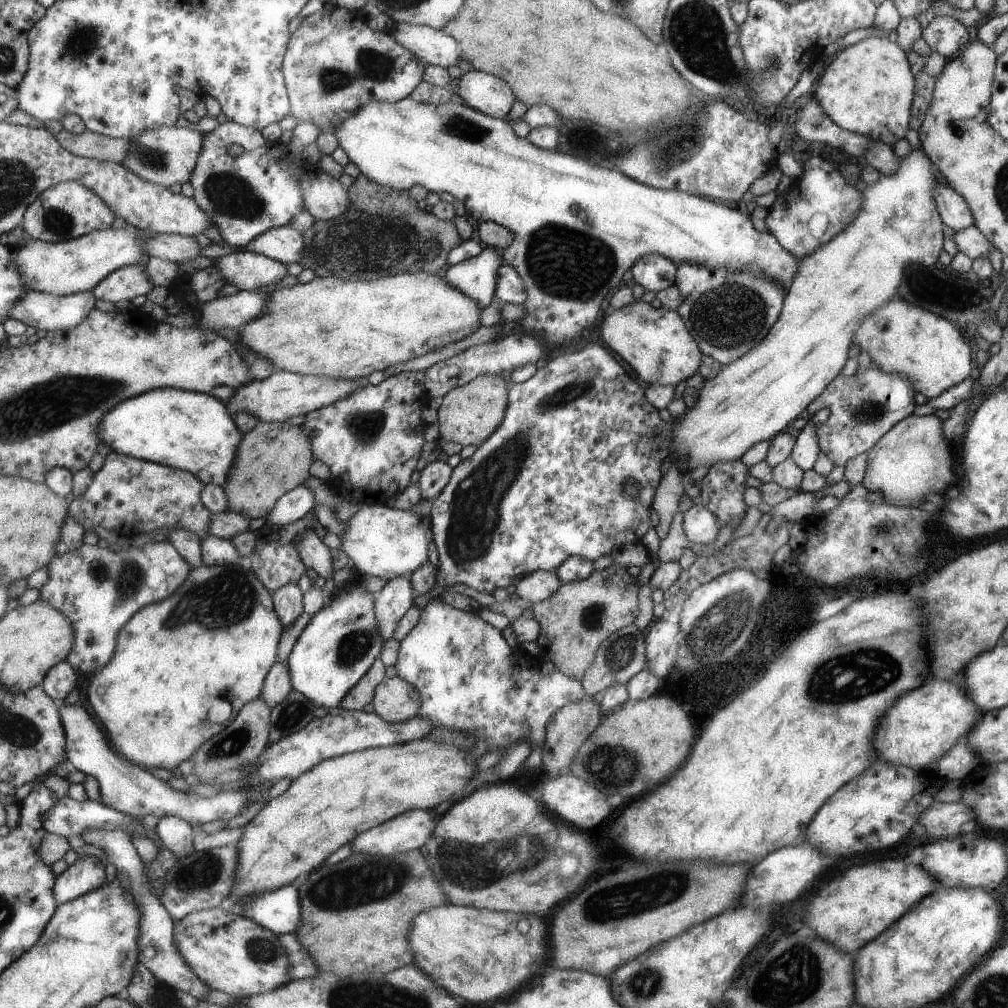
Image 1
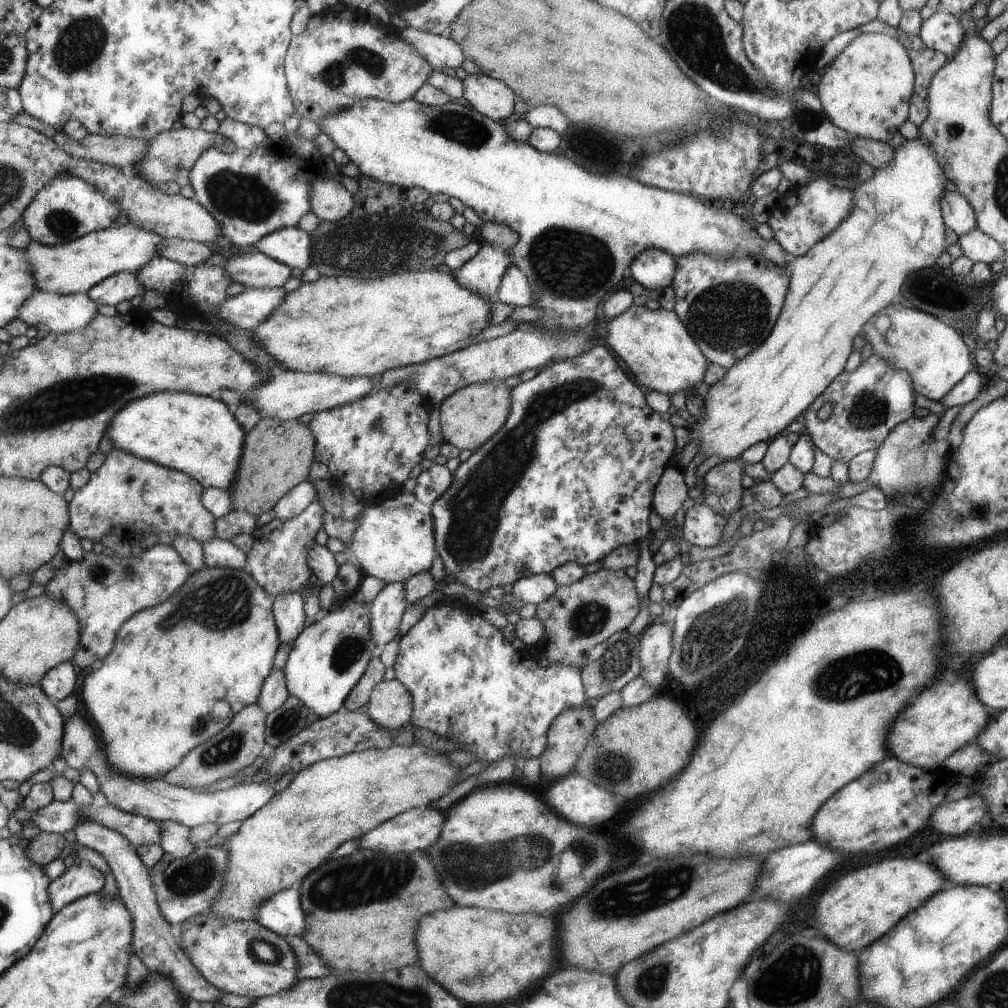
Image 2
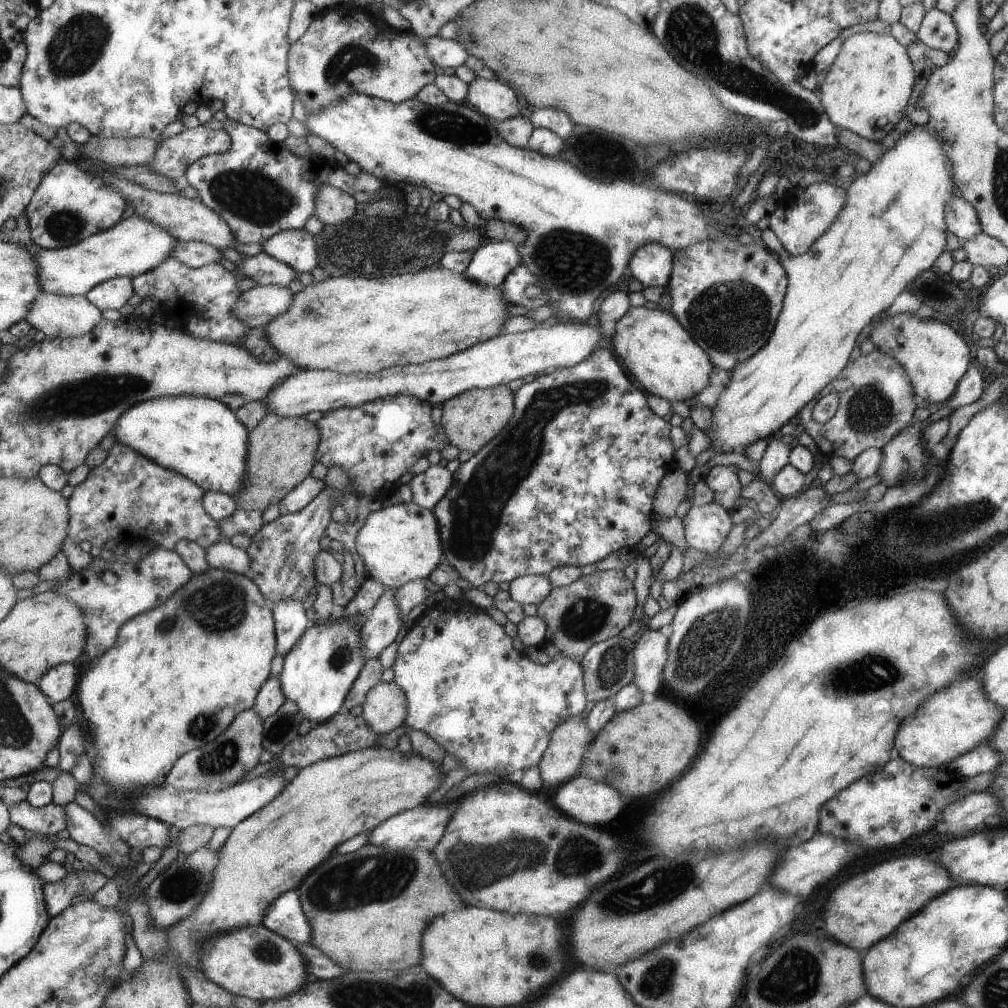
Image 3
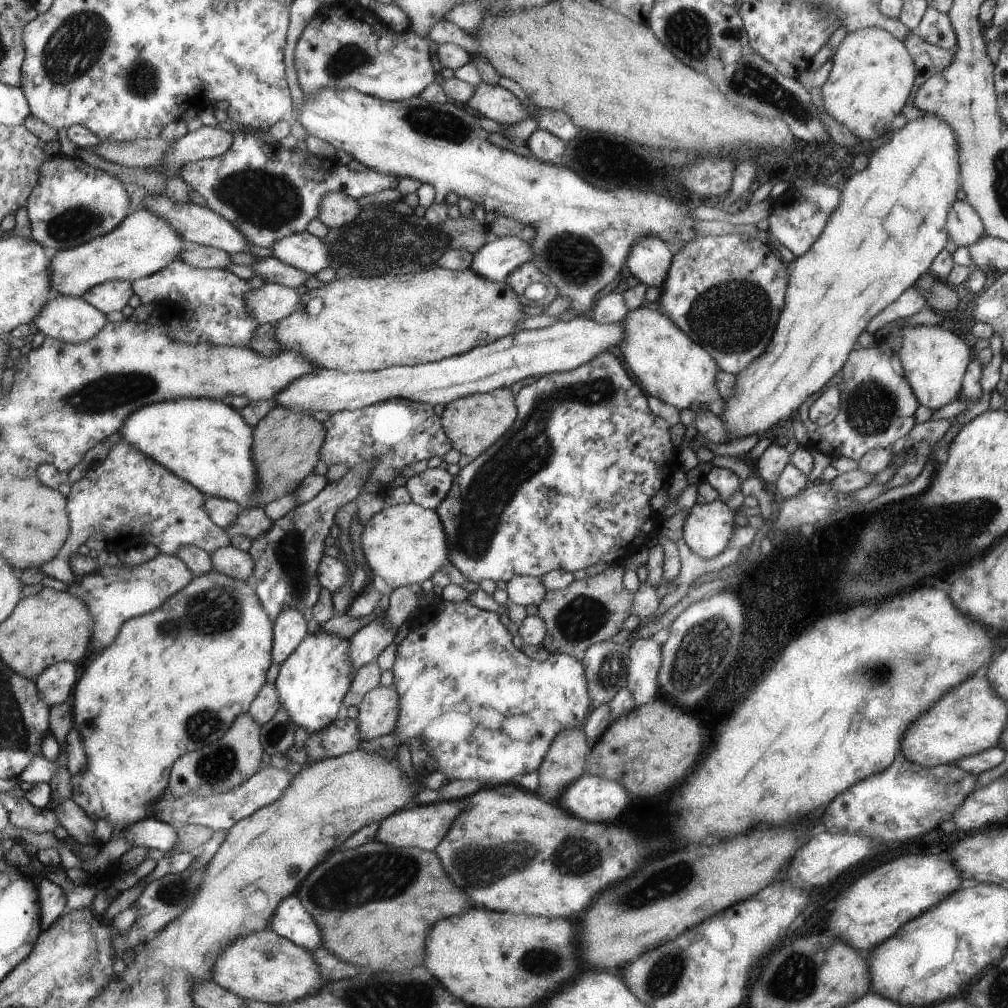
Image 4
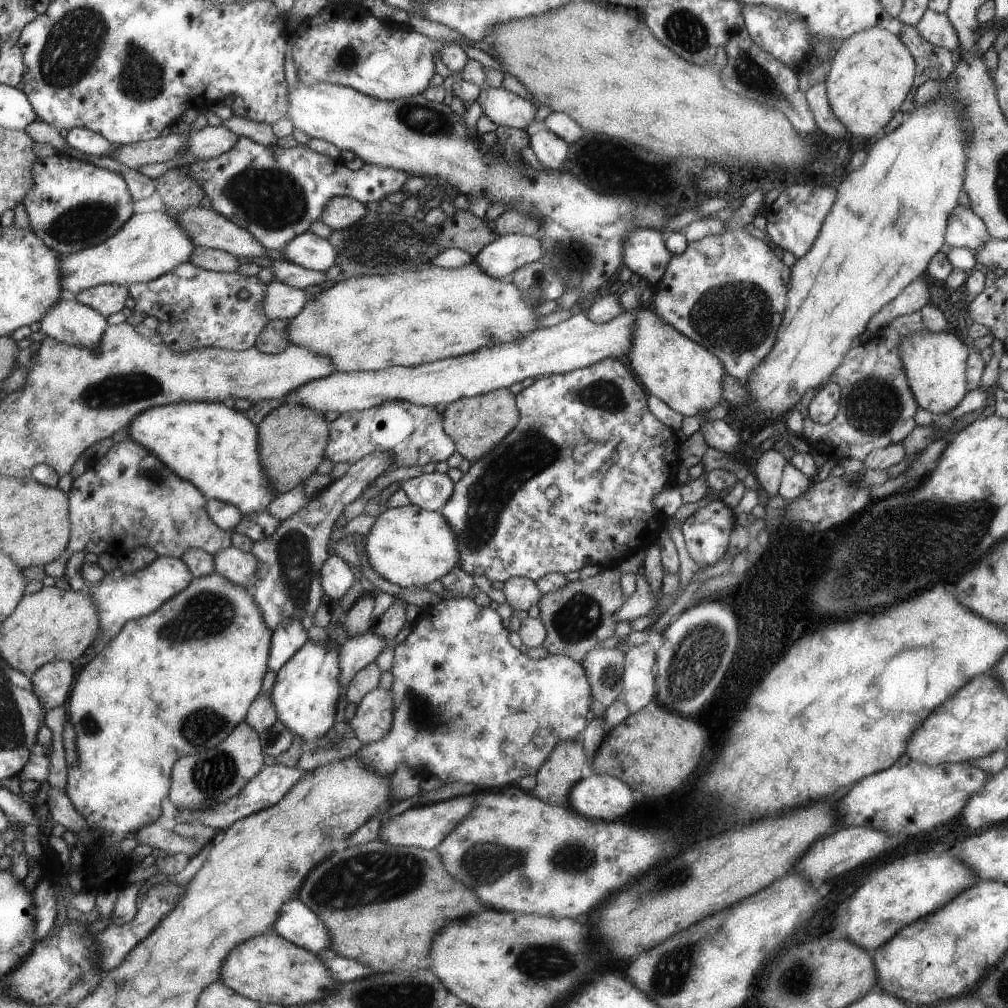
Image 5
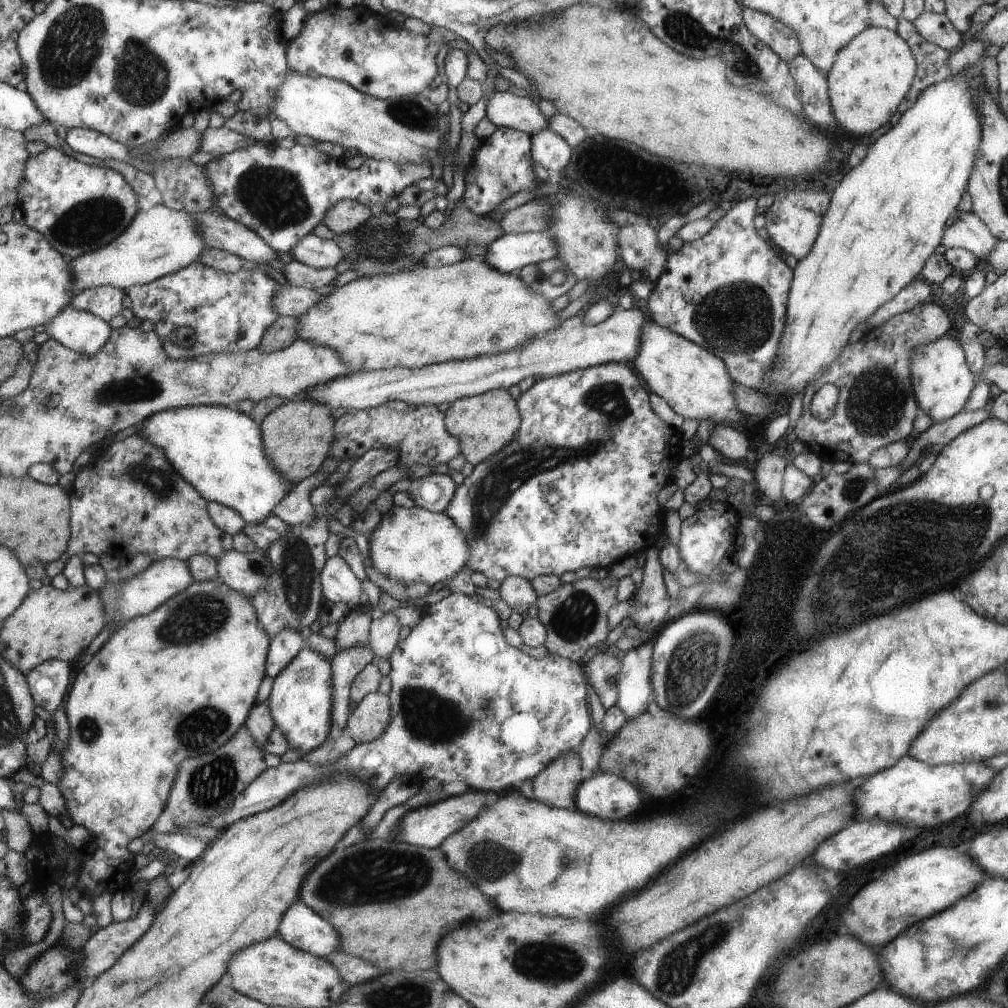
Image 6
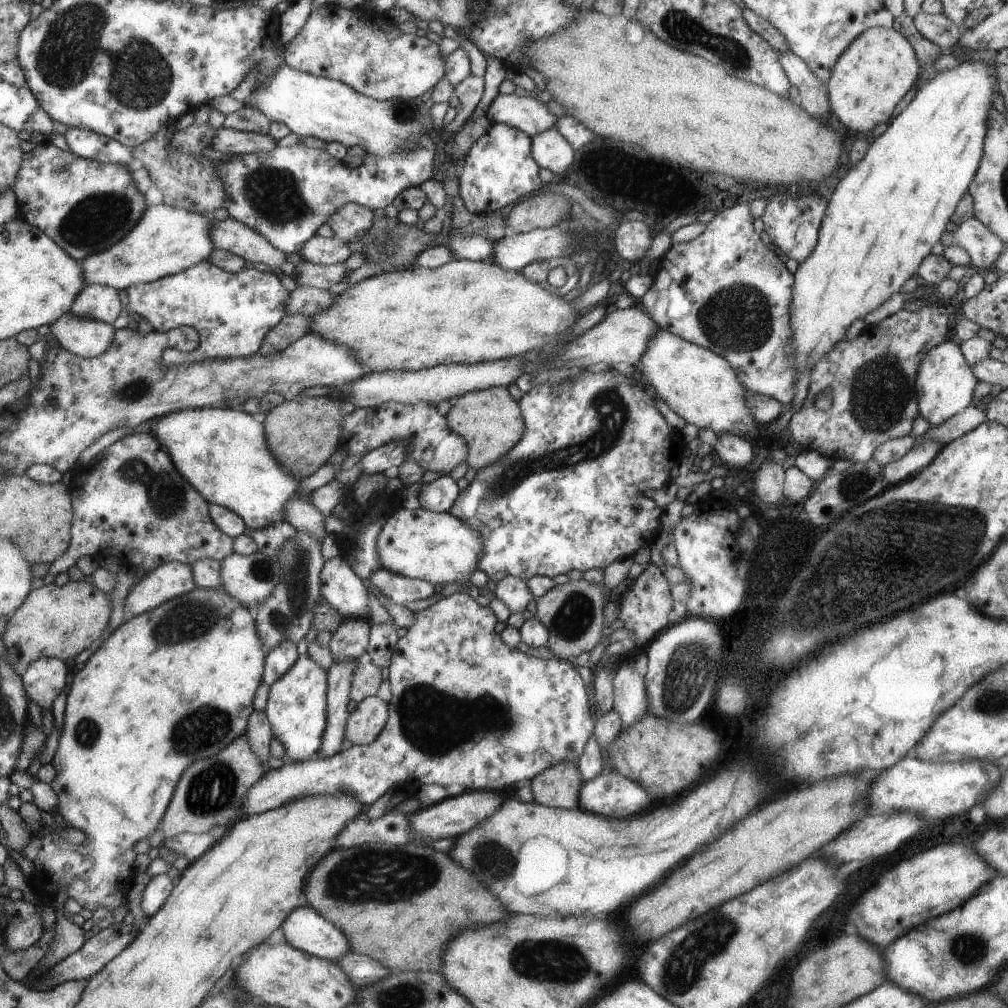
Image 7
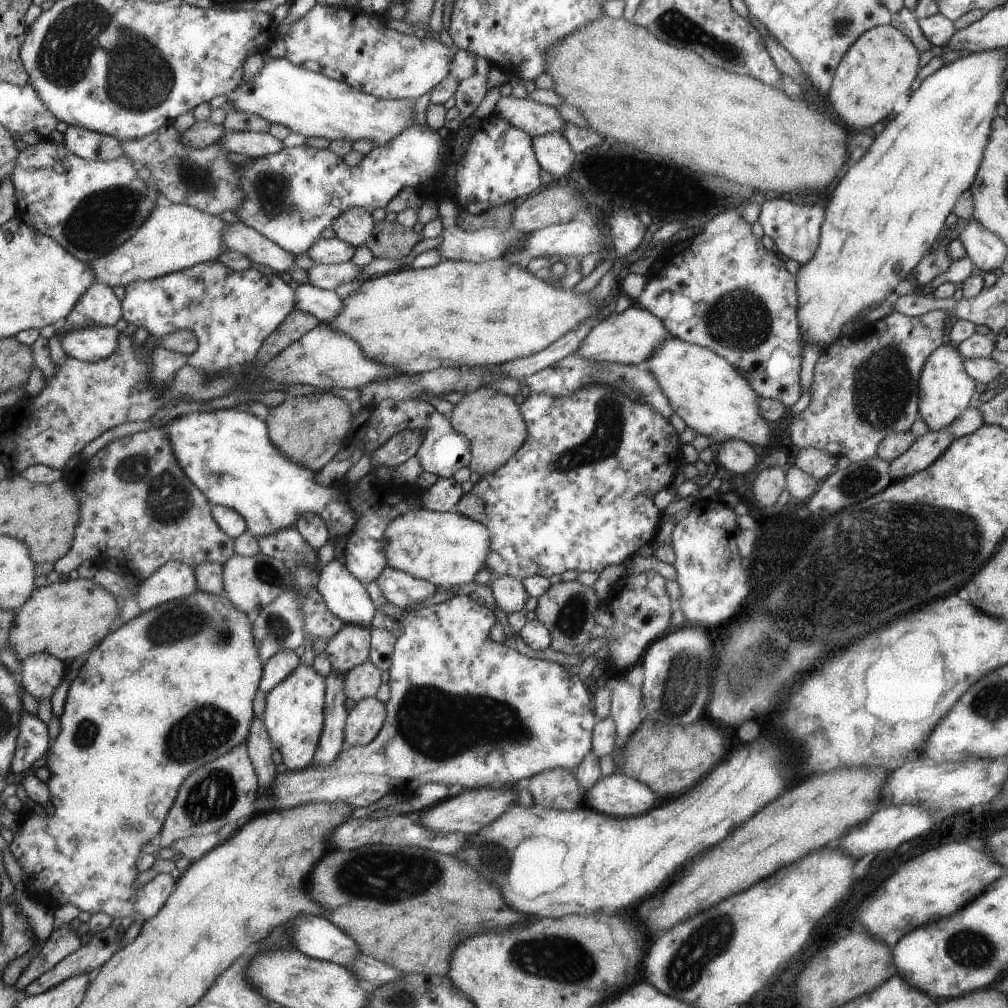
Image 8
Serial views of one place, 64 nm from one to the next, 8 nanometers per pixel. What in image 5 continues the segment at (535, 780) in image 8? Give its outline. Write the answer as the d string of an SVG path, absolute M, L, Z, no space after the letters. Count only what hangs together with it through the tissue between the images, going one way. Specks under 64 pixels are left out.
M580 740L561 741L537 769L536 783L529 794L544 803L566 806L572 786L587 772L588 760Z

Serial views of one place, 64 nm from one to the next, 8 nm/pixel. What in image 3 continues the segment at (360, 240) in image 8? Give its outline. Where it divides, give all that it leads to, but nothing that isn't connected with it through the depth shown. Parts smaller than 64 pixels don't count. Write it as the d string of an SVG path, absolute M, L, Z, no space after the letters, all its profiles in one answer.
M321 185L315 194L315 210L313 214L323 225L332 225L347 221L356 212L357 203L351 194L334 187Z

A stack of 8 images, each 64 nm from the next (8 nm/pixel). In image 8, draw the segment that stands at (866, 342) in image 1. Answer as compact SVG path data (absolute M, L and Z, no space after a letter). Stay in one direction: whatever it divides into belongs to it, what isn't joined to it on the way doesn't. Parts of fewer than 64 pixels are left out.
M939 345L925 360L920 372L920 413L929 431L939 431L957 418L969 404L977 382L964 369L962 356L955 346Z

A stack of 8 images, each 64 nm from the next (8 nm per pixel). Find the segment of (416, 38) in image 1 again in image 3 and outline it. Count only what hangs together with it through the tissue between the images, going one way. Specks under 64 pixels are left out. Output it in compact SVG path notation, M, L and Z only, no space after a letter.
M438 35L421 39L427 48L428 57L437 68L437 71L445 67L457 68L464 64L468 54L462 44L453 39L443 39Z

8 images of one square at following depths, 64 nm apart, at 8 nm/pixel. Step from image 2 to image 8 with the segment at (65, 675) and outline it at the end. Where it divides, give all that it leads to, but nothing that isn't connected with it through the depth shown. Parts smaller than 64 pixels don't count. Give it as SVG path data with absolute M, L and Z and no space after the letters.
M33 654L22 662L24 671L20 677L22 687L38 700L49 699L56 694L67 673L66 663L51 654Z

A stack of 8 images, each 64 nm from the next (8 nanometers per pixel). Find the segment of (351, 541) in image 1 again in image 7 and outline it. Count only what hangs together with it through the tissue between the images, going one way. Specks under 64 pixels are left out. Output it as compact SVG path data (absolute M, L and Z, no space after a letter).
M398 506L394 509L395 512L385 518L383 528L376 536L376 551L381 569L410 579L427 581L434 586L463 580L465 573L471 574L477 568L479 558L483 554L483 536L479 531L473 530L463 520L455 518L448 512L434 513L421 507L403 509Z

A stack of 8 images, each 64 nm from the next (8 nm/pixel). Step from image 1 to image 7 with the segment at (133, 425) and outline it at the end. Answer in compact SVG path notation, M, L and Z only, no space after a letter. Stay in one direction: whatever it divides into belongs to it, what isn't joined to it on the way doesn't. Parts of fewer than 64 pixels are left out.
M213 406L213 407L201 407L201 408L188 408L181 409L180 411L174 411L173 413L164 414L164 416L158 417L155 426L150 430L149 434L155 434L160 445L165 447L176 469L180 471L185 479L192 484L193 488L200 493L200 495L207 500L211 505L221 505L227 507L230 511L237 513L245 523L247 530L263 529L264 526L271 525L273 523L284 520L284 510L286 502L291 497L301 497L310 502L310 492L301 491L299 488L301 476L297 476L293 470L289 471L285 468L275 456L273 456L271 449L267 446L267 440L264 438L264 425L261 418L246 413L240 410L239 407L225 407L225 406Z

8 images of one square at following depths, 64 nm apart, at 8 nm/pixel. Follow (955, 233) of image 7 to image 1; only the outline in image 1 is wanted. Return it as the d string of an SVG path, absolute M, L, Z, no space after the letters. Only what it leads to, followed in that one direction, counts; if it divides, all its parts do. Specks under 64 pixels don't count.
M942 183L933 190L936 209L944 220L945 226L957 232L973 225L973 215L966 200L953 188Z

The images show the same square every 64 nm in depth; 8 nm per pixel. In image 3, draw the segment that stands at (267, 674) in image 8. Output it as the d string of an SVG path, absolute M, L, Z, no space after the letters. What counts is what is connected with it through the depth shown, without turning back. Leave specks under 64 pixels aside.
M294 598L272 603L272 617L275 619L276 655L283 655L298 641L310 625L301 602Z

